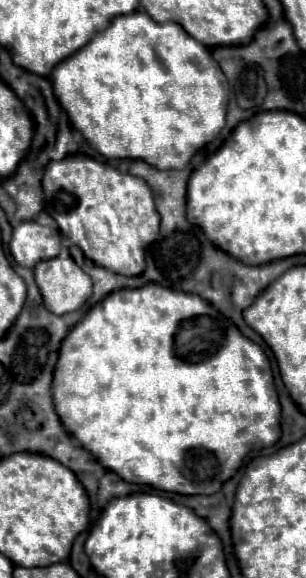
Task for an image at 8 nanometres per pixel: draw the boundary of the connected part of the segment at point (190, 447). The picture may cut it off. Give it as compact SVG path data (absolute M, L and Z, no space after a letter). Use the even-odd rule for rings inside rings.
M146 284L142 288L124 288L108 294L100 304L92 306L90 312L68 332L68 336L62 340L60 356L54 370L54 406L56 414L60 416L64 428L108 470L116 472L122 480L130 484L146 484L158 490L166 492L178 492L178 494L216 494L222 484L234 476L234 472L242 466L244 456L250 450L268 448L280 438L280 402L274 388L272 368L270 360L264 354L264 350L254 344L252 340L244 338L242 332L226 320L214 306L210 306L206 300L202 300L196 294L176 292L170 288L164 288L160 284ZM240 400L248 400L248 410L240 414Z

